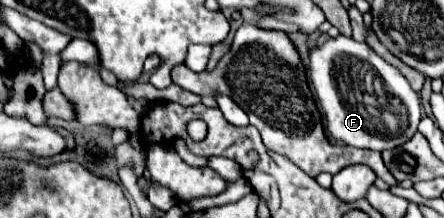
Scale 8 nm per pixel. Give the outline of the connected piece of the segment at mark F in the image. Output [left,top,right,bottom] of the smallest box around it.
[306,35,422,151]

